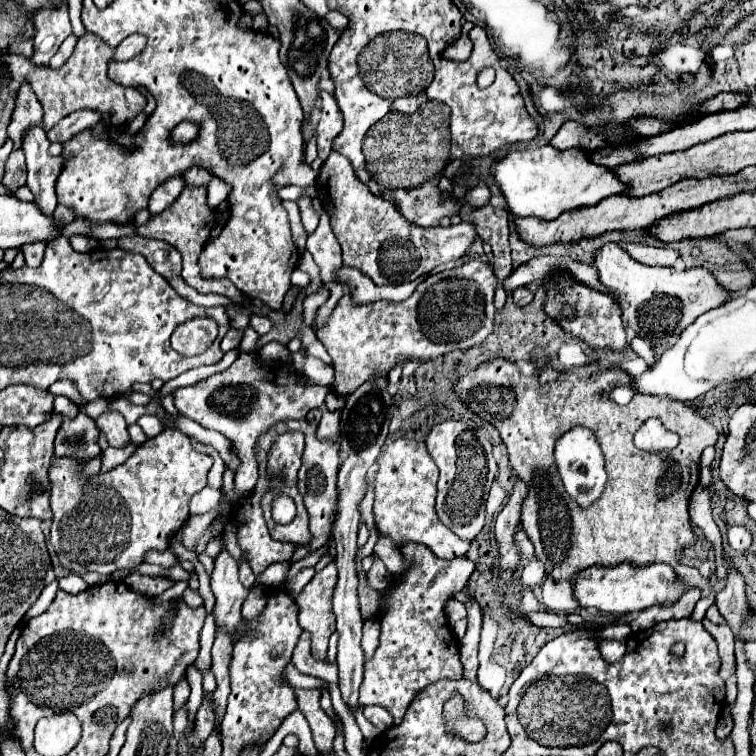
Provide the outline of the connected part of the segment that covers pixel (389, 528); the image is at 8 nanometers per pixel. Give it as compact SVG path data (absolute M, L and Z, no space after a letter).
M396 439L388 453L378 461L378 475L374 481L374 517L382 533L390 535L394 543L414 541L426 545L440 559L454 559L466 555L470 541L458 539L434 511L438 483L438 467L422 441Z

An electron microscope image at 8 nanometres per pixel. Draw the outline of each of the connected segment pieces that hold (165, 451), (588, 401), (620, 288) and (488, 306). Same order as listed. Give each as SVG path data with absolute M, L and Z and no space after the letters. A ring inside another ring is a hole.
M164 429L160 435L142 443L134 455L122 465L114 467L106 473L96 473L86 477L80 473L80 461L76 457L54 457L50 465L50 503L54 511L54 523L50 529L50 543L56 549L62 567L86 573L96 571L102 575L110 575L116 569L134 567L142 563L144 553L148 549L166 551L170 539L176 531L182 529L188 519L188 503L194 493L206 487L206 475L212 467L212 457L200 453L192 447L188 435L176 429Z
M494 359L482 363L454 385L454 391L468 401L470 409L500 431L510 455L510 467L530 485L522 511L522 527L534 543L536 559L544 563L546 577L554 581L572 581L578 571L592 565L616 567L630 563L634 567L648 567L652 563L668 563L674 569L680 569L678 555L684 547L692 547L698 541L690 527L688 501L698 483L700 453L716 443L718 431L696 415L692 407L668 397L638 395L624 407L600 397L602 391L620 381L628 383L624 371L596 371L594 367L584 365L566 371L556 381L540 387L536 375L526 377L516 363ZM650 417L660 419L666 429L680 435L676 459L672 451L648 453L636 449L634 433ZM576 425L592 427L596 431L608 471L608 483L600 501L588 509L576 507L564 493L552 455L556 439Z
M604 243L596 253L592 267L598 271L600 283L618 301L622 319L628 323L628 327L652 347L668 343L670 337L678 337L704 311L720 307L728 299L734 299L734 293L722 287L716 277L704 267L684 271L678 271L674 267L648 267L634 261L616 243Z
M472 257L452 271L430 275L416 287L412 297L400 303L374 301L354 305L350 297L344 295L338 301L334 315L316 333L332 357L334 383L330 391L338 397L346 397L368 379L388 375L400 357L404 357L404 361L430 361L454 349L480 345L494 331L496 287L498 277L494 275L492 265Z

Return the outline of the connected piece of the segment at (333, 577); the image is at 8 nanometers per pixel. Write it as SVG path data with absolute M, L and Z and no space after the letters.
M328 563L296 597L300 627L312 633L312 655L326 655L328 637L336 629L332 595L338 583L336 563Z

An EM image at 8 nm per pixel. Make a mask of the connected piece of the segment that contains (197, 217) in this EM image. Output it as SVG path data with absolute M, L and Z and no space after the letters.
M186 187L180 197L176 199L176 203L172 203L172 207L164 209L162 213L158 215L152 215L152 219L142 225L142 227L136 227L136 233L140 237L148 237L148 239L162 239L170 245L174 245L180 255L182 255L182 279L194 287L196 291L200 293L218 293L218 295L224 295L228 297L230 301L234 303L242 303L242 293L232 285L232 282L229 279L202 279L200 275L200 269L198 269L198 257L204 249L204 243L208 239L208 233L210 229L214 227L214 213L208 209L206 205L206 187Z

